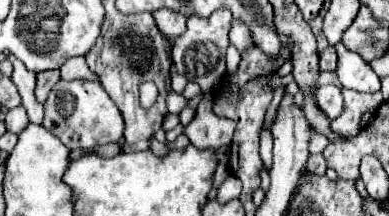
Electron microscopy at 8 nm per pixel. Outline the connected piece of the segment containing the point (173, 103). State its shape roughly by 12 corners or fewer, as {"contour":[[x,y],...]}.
{"contour":[[173,89],[167,95],[169,113],[179,113],[189,101]]}

